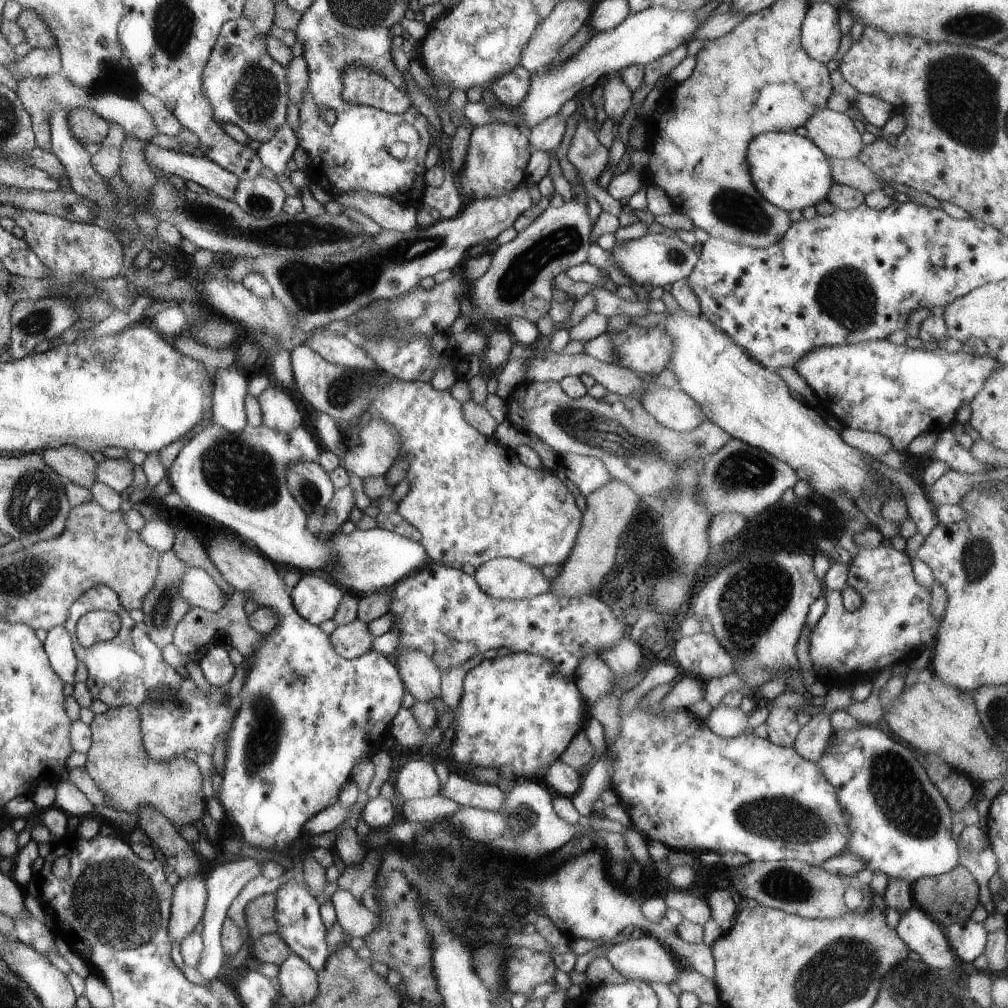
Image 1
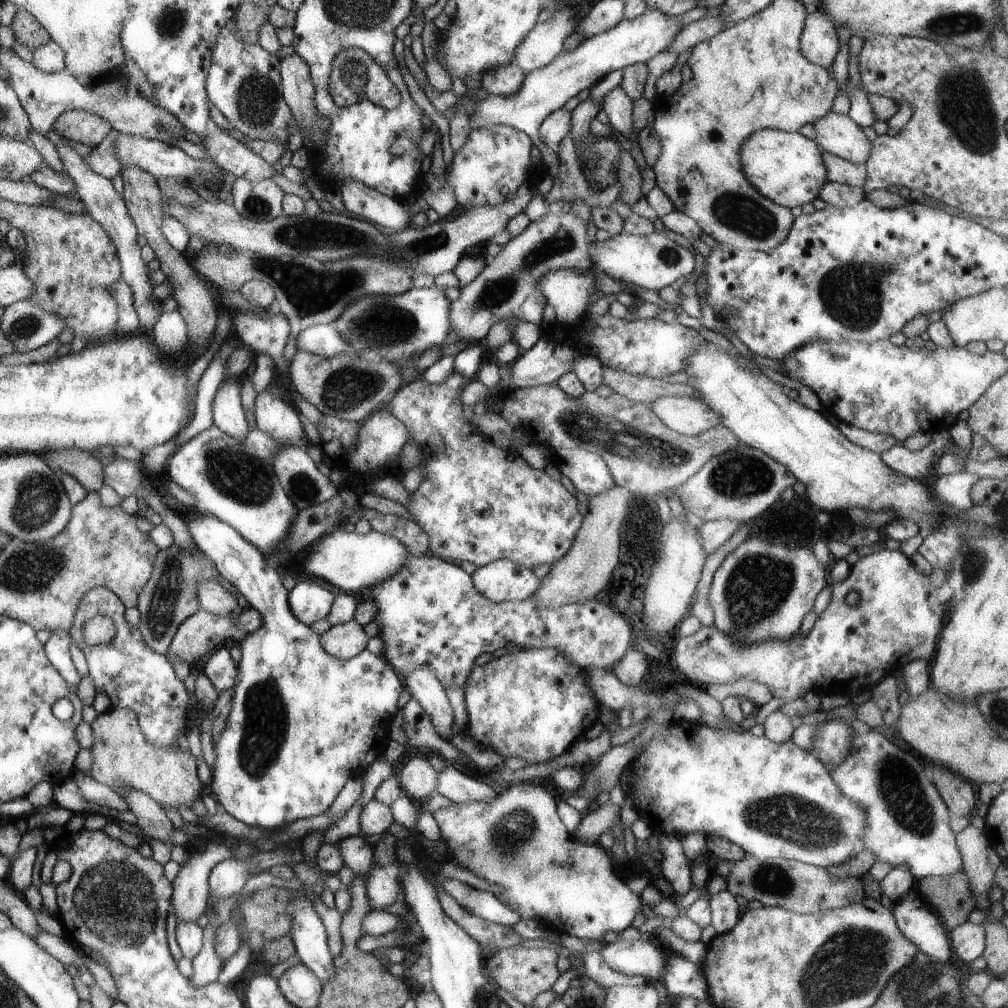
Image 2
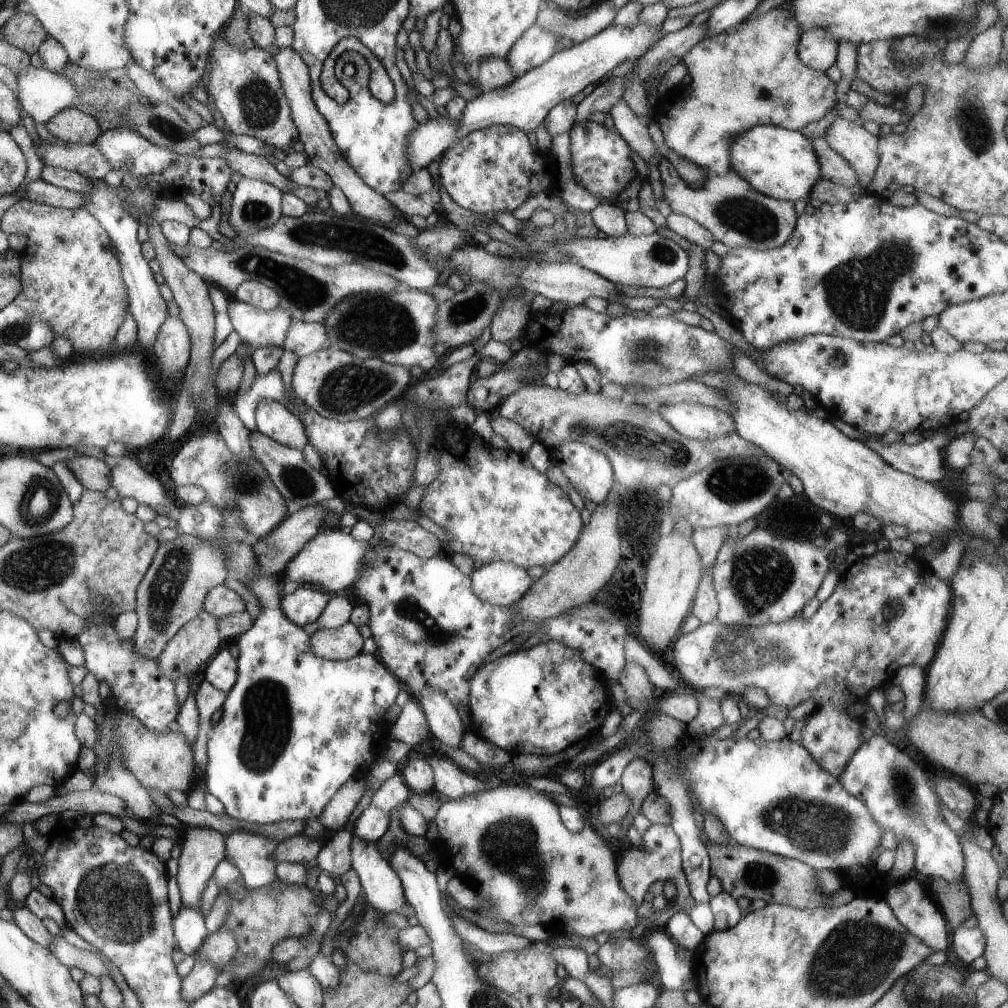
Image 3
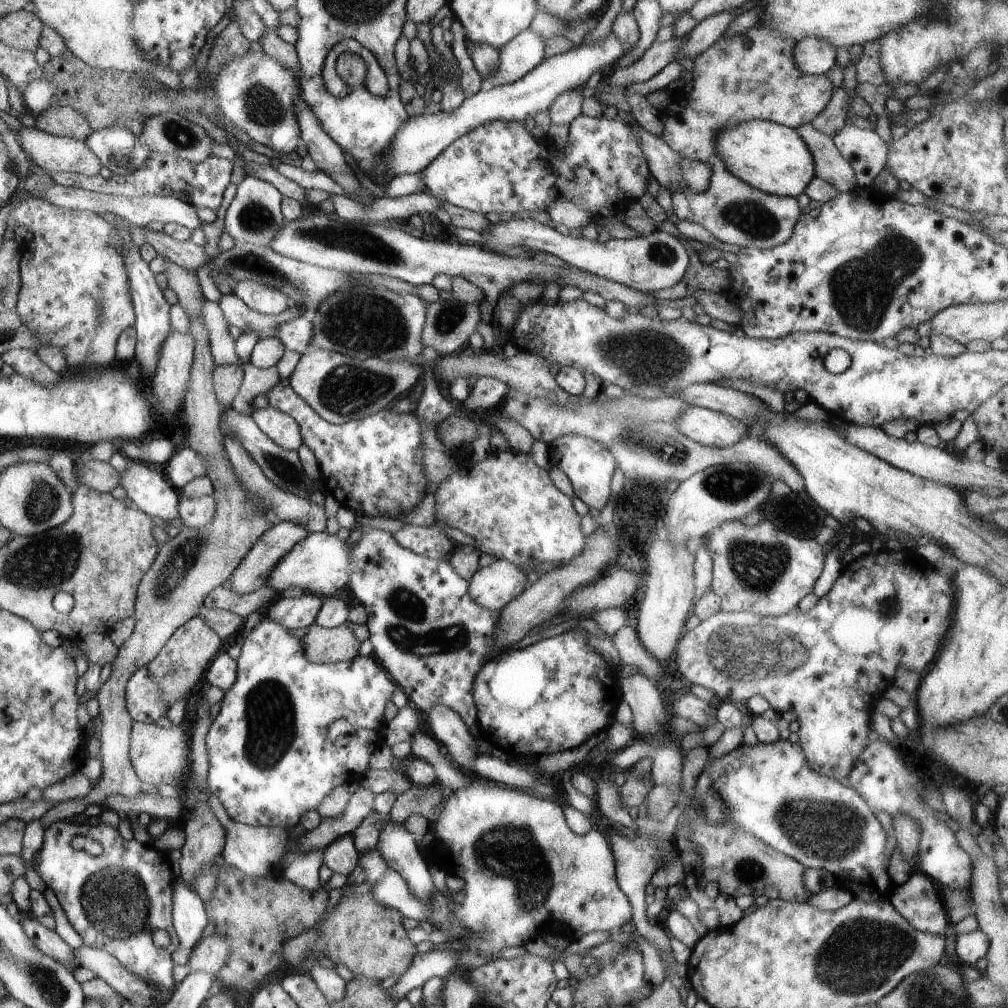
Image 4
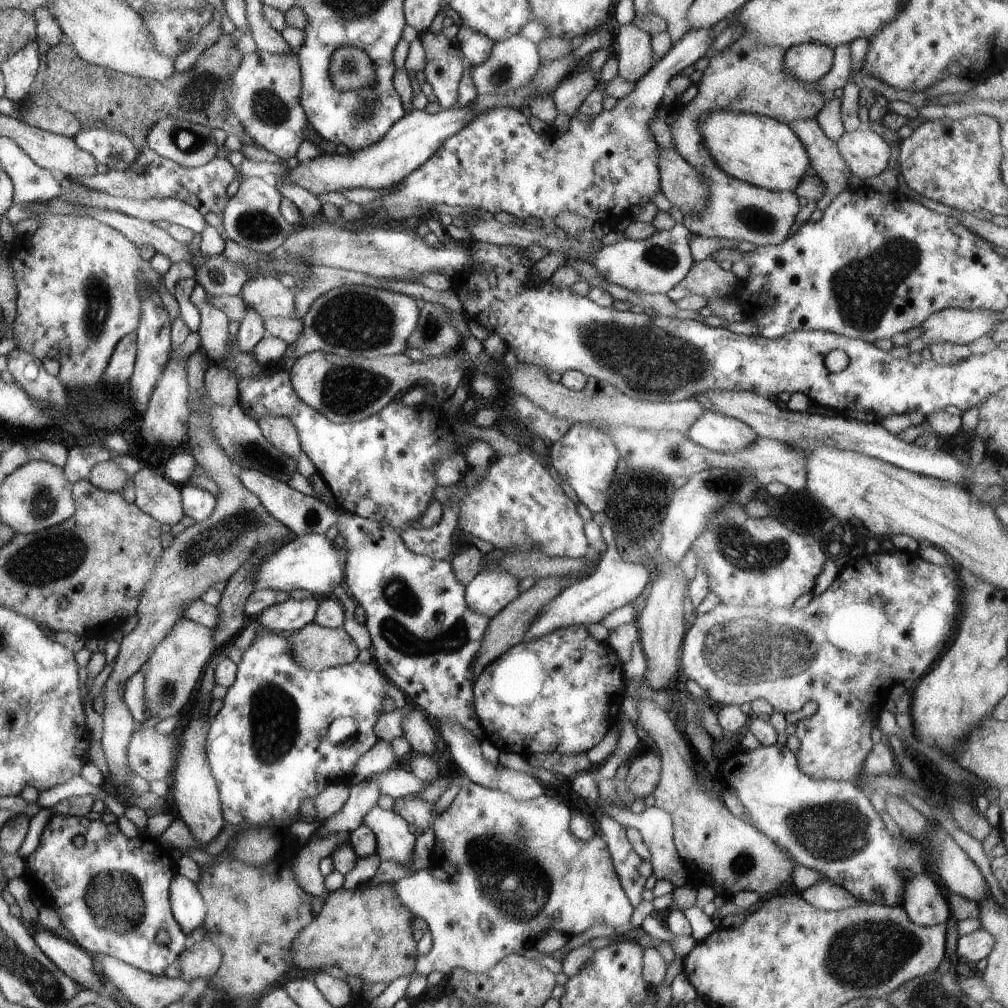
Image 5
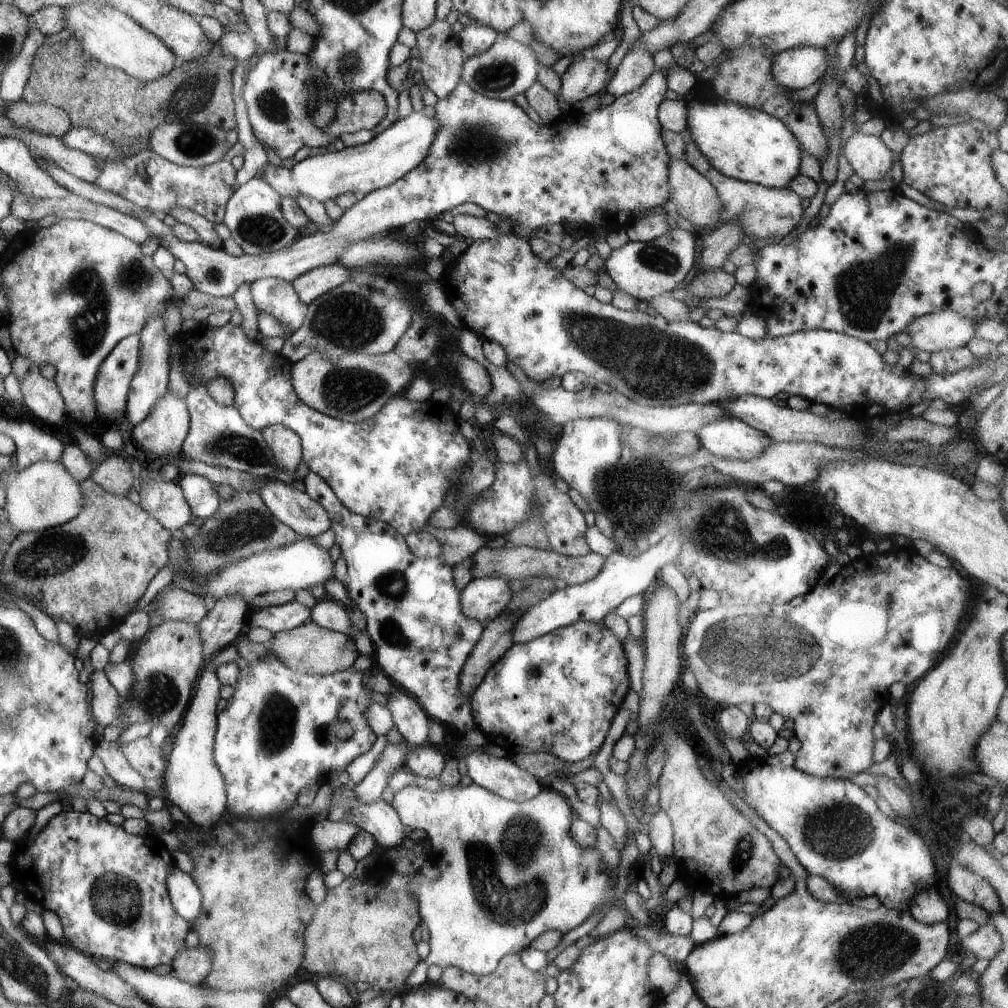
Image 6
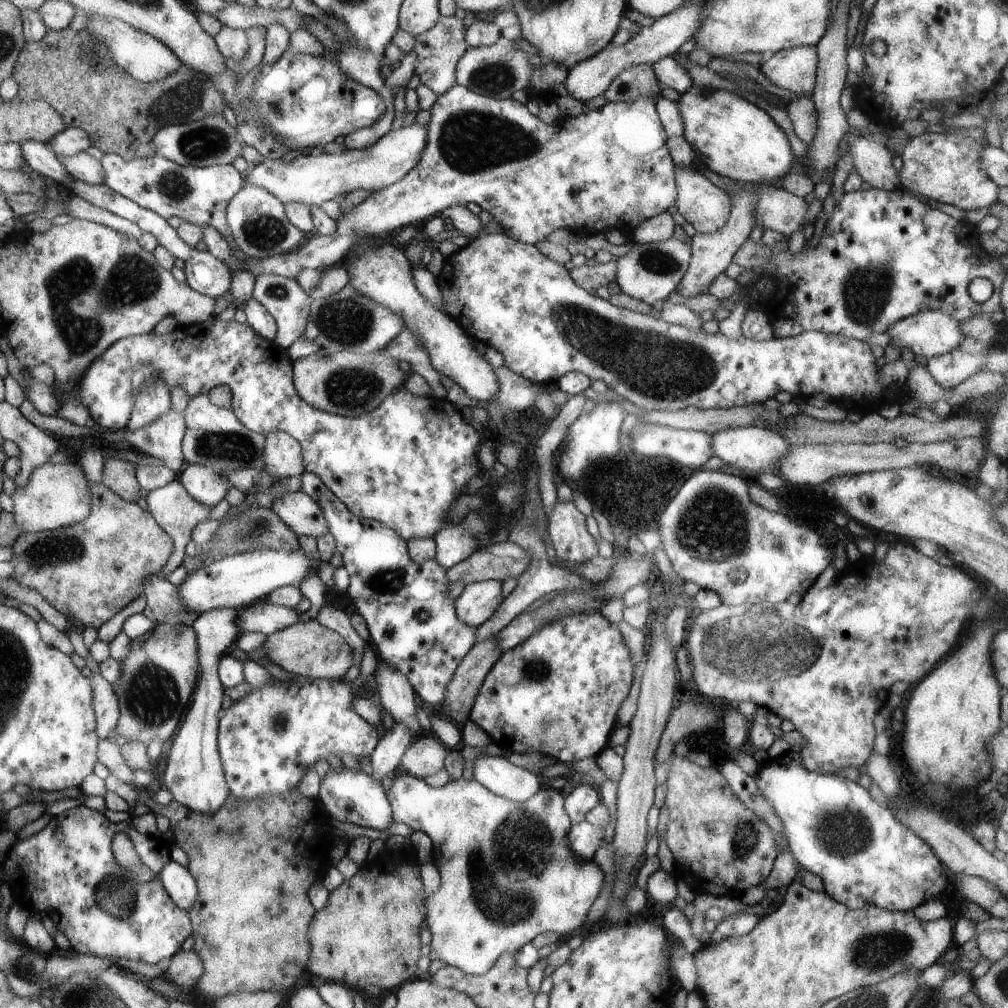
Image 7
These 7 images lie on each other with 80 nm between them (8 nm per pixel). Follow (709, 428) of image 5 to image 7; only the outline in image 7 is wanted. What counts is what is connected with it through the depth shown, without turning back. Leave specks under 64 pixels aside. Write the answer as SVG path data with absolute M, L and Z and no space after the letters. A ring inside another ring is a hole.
M764 427L723 430L713 433L712 438L715 456L719 456L724 464L742 470L742 474L754 479L757 479L762 472L776 474L774 466L779 464L789 449L789 443L781 434Z

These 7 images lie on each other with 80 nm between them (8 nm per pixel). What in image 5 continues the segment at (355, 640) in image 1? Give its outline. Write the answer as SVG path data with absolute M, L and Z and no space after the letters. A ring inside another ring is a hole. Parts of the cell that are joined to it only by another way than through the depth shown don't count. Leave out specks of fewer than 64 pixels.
M314 621L287 638L293 659L305 669L321 671L356 661L359 648L343 629L320 626Z

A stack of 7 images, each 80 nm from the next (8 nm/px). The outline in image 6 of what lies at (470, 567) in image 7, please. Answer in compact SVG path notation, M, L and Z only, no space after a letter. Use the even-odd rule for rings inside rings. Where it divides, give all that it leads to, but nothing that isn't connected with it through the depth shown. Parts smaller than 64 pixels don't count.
M487 544L477 550L471 560L474 564L471 568L472 579L500 577L511 581L517 578L518 580L527 580L533 576L546 575L554 577L558 588L564 588L568 585L580 585L596 578L602 570L605 557L592 552L583 557L567 557L556 551L545 551L525 545L490 548Z

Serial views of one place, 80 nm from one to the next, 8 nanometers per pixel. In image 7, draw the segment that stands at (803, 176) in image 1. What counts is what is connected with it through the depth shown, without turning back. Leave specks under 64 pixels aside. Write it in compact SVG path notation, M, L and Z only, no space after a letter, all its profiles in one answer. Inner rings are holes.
M692 85L686 92L683 92L678 98L677 101L678 108L680 109L681 119L683 122L684 132L682 136L686 139L686 142L689 142L690 146L693 148L693 151L696 153L697 158L711 171L717 172L720 176L728 177L733 181L739 183L758 183L758 184L774 184L774 182L781 182L783 176L790 172L795 160L796 156L792 154L792 150L790 149L790 144L788 143L788 138L780 126L776 125L776 122L770 117L770 115L760 109L756 104L749 102L744 99L744 97L740 97L735 93L730 93L725 89L715 89L711 90L709 87L703 87L698 85Z

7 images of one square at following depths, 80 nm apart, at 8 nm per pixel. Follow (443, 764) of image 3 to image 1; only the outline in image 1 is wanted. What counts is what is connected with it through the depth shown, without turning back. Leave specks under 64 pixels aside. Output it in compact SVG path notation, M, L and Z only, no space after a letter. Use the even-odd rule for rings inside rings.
M450 772L440 792L458 805L489 811L499 809L505 799L504 792L497 784L470 780L456 772Z

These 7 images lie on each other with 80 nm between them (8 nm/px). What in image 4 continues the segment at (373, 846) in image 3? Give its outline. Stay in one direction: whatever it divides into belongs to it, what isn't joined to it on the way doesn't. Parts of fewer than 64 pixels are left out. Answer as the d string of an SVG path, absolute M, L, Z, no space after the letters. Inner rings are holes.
M479 779L449 796L435 826L436 843L453 857L457 867L456 876L465 883L464 888L458 892L450 891L440 884L431 903L424 904L411 891L407 880L392 870L380 853L359 853L359 864L368 872L365 882L372 886L370 892L380 904L396 908L409 919L431 919L432 926L446 932L449 940L451 936L447 931L452 926L453 918L460 920L469 930L467 935L457 939L464 945L461 950L440 948L427 953L417 952L410 968L387 990L395 1001L404 999L413 988L423 986L430 977L446 978L453 970L467 971L484 966L502 950L524 946L538 937L543 938L548 932L559 932L572 942L594 930L618 933L633 918L630 901L616 880L613 852L609 842L600 833L600 828L594 826L588 834L577 835L568 826L564 809L552 800L540 799L502 783L486 784L486 781Z

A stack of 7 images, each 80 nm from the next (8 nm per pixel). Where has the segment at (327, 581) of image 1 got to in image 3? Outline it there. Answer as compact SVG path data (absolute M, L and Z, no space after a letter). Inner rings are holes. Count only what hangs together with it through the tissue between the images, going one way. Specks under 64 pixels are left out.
M300 585L296 592L281 598L280 608L292 624L304 628L318 620L331 598L331 594L318 587Z

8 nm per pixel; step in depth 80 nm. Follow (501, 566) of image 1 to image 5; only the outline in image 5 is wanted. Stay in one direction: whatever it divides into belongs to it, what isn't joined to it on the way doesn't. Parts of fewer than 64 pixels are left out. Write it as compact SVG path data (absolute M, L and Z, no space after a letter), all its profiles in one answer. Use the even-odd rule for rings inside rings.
M500 569L479 572L465 586L465 601L474 612L494 618L520 595L519 582L515 575Z

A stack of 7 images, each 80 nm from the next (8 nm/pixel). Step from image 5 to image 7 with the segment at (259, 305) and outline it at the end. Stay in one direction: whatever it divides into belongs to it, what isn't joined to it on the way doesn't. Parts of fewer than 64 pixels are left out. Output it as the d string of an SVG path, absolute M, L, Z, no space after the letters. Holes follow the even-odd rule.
M272 273L259 274L255 277L253 296L273 316L277 326L273 341L278 346L287 349L295 340L303 336L308 324L308 316L310 316L310 307L313 300L294 277L285 277Z

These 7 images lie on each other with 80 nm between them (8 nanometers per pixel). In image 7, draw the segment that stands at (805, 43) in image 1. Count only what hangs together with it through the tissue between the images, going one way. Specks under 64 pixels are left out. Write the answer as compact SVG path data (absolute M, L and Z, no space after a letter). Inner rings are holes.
M799 46L771 53L758 69L778 88L790 90L798 97L810 97L815 89L818 53L810 46Z

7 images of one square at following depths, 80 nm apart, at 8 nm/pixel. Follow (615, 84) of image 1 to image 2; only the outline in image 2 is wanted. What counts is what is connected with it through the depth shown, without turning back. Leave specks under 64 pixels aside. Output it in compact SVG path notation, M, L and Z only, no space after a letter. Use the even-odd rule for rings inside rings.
M618 86L605 96L602 108L617 133L628 140L636 136L632 121L632 105L633 100Z

